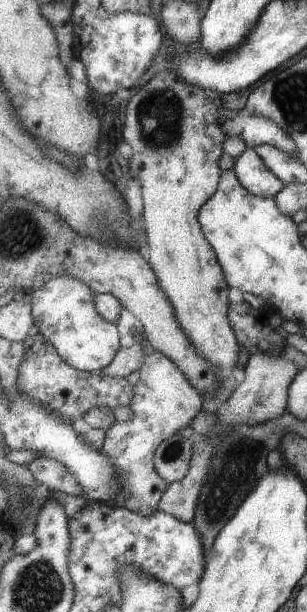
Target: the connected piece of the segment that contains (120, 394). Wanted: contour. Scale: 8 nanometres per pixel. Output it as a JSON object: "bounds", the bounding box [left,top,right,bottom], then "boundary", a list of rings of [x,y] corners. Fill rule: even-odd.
{"bounds":[17,332,132,423],"boundary":[[[32,332],[23,341],[23,360],[17,368],[19,390],[25,390],[33,402],[43,402],[51,410],[57,410],[65,422],[73,423],[81,414],[86,414],[93,406],[128,406],[132,402],[132,386],[126,378],[109,378],[101,376],[99,371],[80,372],[65,363],[55,348],[45,342],[44,336]]]}

